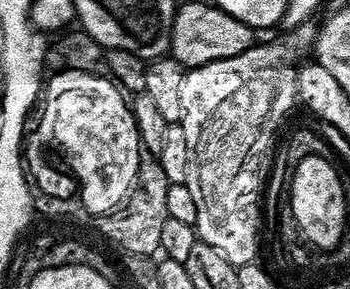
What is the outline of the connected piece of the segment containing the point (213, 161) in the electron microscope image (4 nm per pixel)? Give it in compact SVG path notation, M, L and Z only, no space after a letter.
M308 24L299 26L296 30L290 31L286 35L287 42L271 42L268 46L256 44L250 46L246 54L238 54L225 60L210 62L204 66L192 66L187 70L185 80L181 80L181 112L183 121L181 125L185 128L185 144L189 148L189 172L187 173L186 186L193 194L193 201L197 206L197 218L194 224L198 241L209 244L229 260L236 268L255 262L255 253L259 250L259 197L263 194L263 185L267 182L267 173L271 170L271 149L275 146L275 133L279 130L279 125L283 122L283 117L297 106L299 89L297 88L297 76L299 71L296 66L295 57L299 50L303 50L312 45L315 41L317 30L314 25Z

